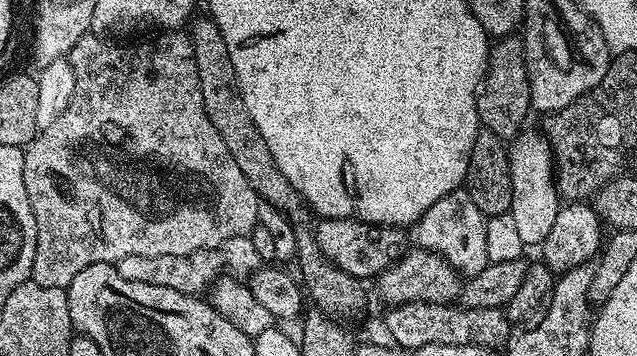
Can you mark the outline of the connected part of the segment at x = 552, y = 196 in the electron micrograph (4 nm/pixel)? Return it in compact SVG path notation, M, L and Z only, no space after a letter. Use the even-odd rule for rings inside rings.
M524 131L509 146L509 174L512 175L510 214L525 247L541 246L552 231L553 220L561 209L560 194L555 186L555 164L547 138Z

